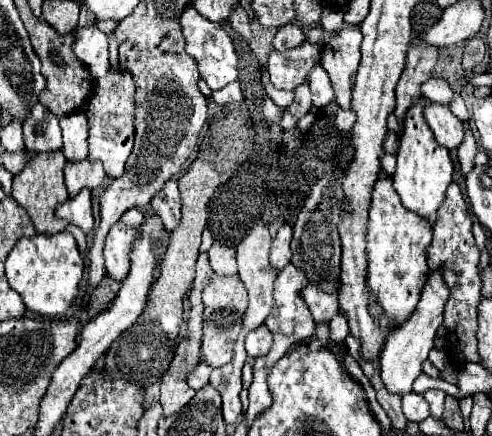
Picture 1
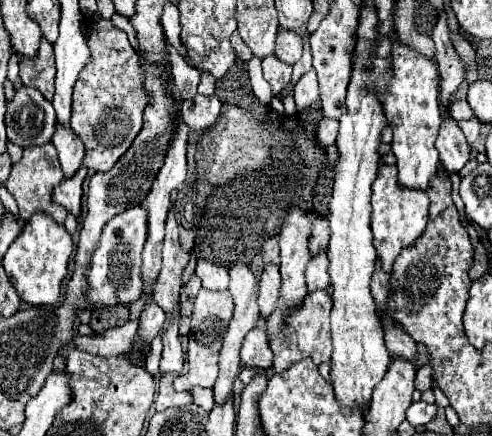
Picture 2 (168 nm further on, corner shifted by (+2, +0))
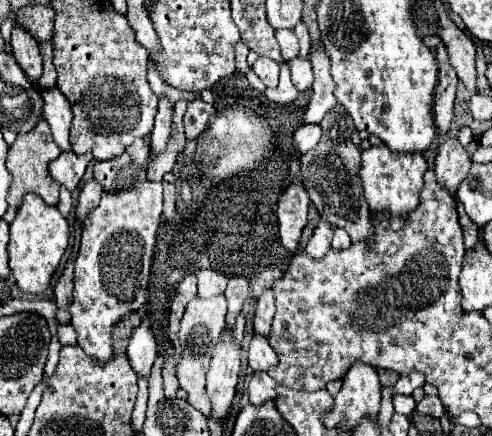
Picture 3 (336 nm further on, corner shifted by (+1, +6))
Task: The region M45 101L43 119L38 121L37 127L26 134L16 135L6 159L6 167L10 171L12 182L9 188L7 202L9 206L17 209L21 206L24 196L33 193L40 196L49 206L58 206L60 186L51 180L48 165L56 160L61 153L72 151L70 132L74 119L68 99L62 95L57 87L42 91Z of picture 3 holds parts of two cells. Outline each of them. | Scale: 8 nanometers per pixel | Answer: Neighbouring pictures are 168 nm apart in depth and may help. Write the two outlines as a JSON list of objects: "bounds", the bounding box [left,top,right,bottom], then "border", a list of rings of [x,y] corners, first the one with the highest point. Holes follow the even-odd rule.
[{"bounds":[42,87,74,153],"border":[[[57,87],[42,91],[42,98],[45,101],[43,120],[50,126],[54,143],[60,148],[61,153],[72,151],[70,132],[74,116],[68,99]]]},{"bounds":[6,120,60,209],"border":[[[39,120],[37,127],[34,127],[33,131],[16,135],[12,146],[9,146],[6,159],[6,167],[12,177],[9,196],[7,197],[8,205],[17,209],[21,206],[24,196],[33,193],[40,196],[49,206],[58,206],[60,186],[55,180],[51,180],[48,165],[52,160],[56,160],[60,154],[60,148],[54,143],[50,126],[46,123],[46,120]]]}]

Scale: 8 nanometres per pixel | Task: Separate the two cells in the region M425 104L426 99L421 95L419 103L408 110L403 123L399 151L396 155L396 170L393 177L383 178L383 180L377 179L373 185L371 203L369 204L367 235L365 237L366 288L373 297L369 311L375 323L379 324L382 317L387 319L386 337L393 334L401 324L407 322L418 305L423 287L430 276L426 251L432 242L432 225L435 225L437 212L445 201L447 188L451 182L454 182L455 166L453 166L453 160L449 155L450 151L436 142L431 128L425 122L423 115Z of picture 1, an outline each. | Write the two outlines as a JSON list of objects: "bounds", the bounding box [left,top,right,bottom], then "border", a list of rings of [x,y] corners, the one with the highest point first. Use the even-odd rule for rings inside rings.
[{"bounds":[391,95,455,225],"border":[[[421,95],[419,103],[411,107],[405,116],[399,151],[396,155],[396,170],[391,181],[403,207],[421,216],[429,225],[435,225],[437,212],[446,198],[447,188],[454,182],[455,166],[449,155],[450,151],[436,142],[431,128],[424,120],[425,104],[426,99]]]},{"bounds":[366,177,432,337],"border":[[[391,177],[377,179],[373,185],[371,203],[369,204],[367,235],[366,240],[366,288],[372,294],[373,301],[370,303],[370,315],[375,323],[379,324],[380,319],[387,319],[386,337],[395,332],[401,324],[411,318],[422,293],[426,280],[430,276],[430,266],[428,263],[427,249],[432,242],[432,225],[429,225],[421,216],[410,212],[403,207],[399,195],[393,188]]]}]

